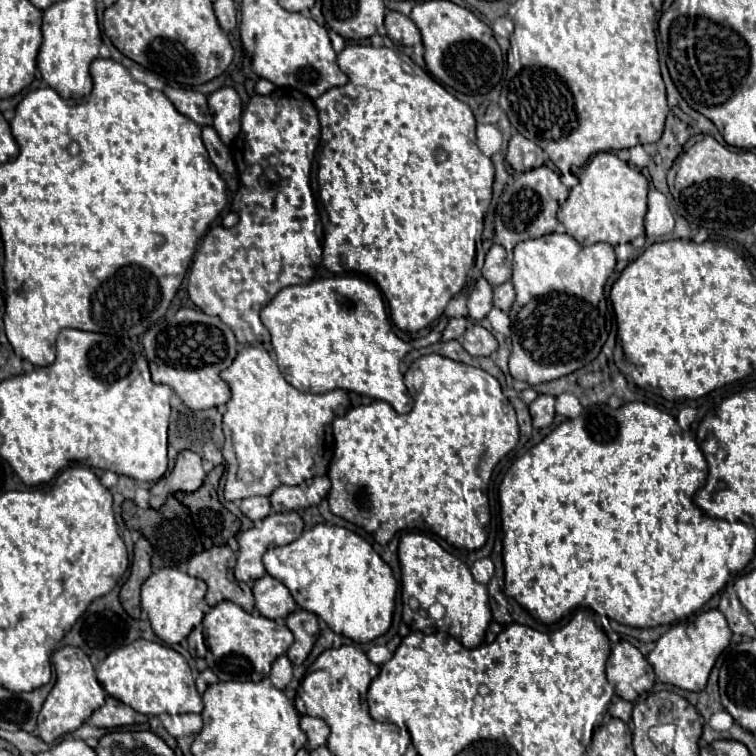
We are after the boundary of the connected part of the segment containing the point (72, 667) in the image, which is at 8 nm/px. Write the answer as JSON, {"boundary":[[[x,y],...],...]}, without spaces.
{"boundary":[[[61,647],[53,653],[51,661],[55,667],[57,681],[51,693],[47,695],[37,719],[37,731],[45,743],[53,743],[55,739],[79,729],[91,717],[91,713],[105,703],[106,697],[105,689],[95,677],[89,657],[79,647]]]}

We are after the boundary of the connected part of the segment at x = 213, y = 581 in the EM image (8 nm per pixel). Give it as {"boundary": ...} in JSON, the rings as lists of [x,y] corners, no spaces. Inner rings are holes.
{"boundary":[[[227,545],[211,547],[209,551],[193,555],[189,559],[189,575],[199,577],[207,583],[205,601],[211,607],[221,601],[233,601],[251,613],[253,597],[249,597],[249,593],[245,593],[239,587],[239,583],[231,577],[231,571],[229,571],[231,557],[233,557],[233,551]]]}

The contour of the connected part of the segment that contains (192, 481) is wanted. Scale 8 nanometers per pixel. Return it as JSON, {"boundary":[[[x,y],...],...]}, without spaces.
{"boundary":[[[181,451],[177,455],[173,471],[163,477],[171,493],[197,491],[203,485],[203,479],[205,479],[205,471],[201,467],[201,457],[193,451]]]}

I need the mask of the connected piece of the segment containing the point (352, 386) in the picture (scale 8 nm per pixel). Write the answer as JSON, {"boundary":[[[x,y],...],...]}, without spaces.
{"boundary":[[[334,275],[313,279],[305,285],[291,285],[281,289],[263,309],[261,321],[271,333],[271,343],[277,355],[277,365],[283,377],[299,391],[307,393],[329,393],[333,389],[345,389],[359,395],[367,395],[371,399],[379,399],[389,403],[397,413],[409,413],[413,407],[413,399],[409,397],[403,375],[401,375],[401,359],[407,351],[420,349],[437,343],[446,327],[449,318],[442,315],[438,324],[430,333],[412,342],[401,341],[391,327],[387,317],[385,301],[381,297],[379,287],[357,275]]]}

